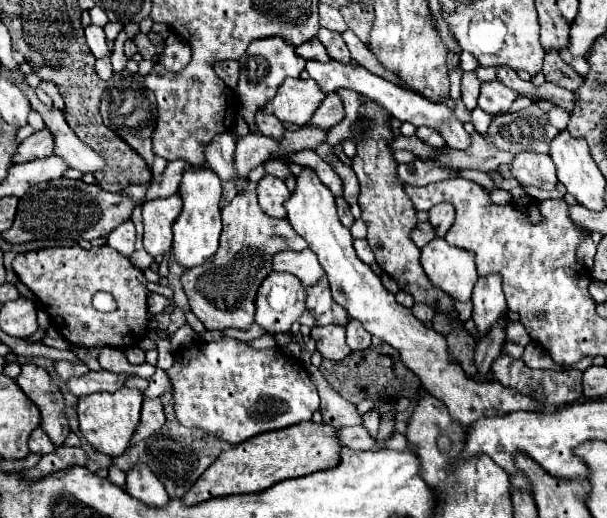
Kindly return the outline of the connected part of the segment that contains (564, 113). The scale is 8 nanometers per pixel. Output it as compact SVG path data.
M555 105L551 111L547 111L547 121L553 127L557 127L559 131L563 131L567 127L567 123L569 123L569 111L565 107L561 107L561 105Z

